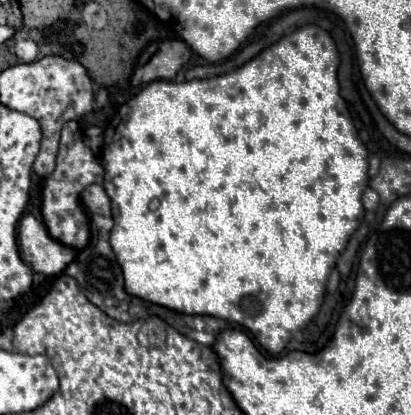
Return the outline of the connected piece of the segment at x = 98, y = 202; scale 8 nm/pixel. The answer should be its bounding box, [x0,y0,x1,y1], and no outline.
[82,185,110,217]

